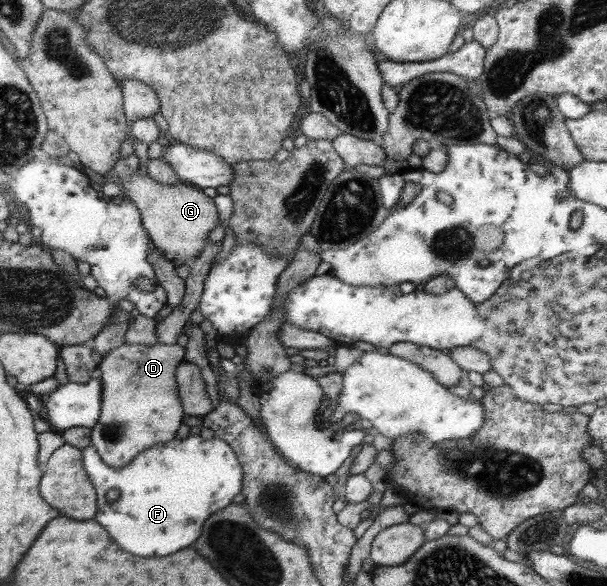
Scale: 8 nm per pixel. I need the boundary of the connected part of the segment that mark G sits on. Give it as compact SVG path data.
M113 168L108 169L103 178L105 182L112 180L122 186L126 197L140 210L142 226L152 243L176 267L194 262L196 255L200 255L200 251L209 241L210 231L218 226L218 210L214 199L206 196L202 189L194 185L181 181L166 185L152 179L148 173L143 174L139 168L126 178L118 177Z

